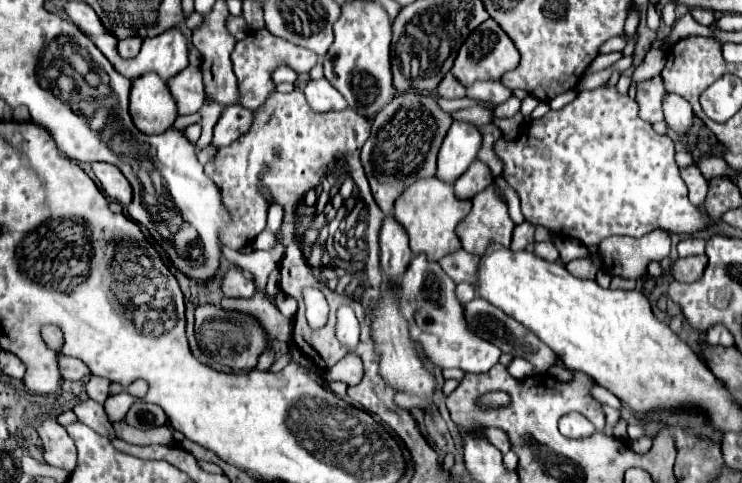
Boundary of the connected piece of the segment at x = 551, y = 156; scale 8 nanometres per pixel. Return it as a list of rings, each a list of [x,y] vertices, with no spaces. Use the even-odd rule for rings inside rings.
[[[614,85],[598,87],[594,91],[580,91],[576,99],[564,109],[548,111],[542,119],[528,121],[514,141],[506,141],[504,137],[500,137],[494,143],[494,153],[504,163],[502,177],[518,193],[526,221],[542,225],[552,233],[576,239],[586,247],[598,245],[612,235],[642,237],[654,229],[678,235],[696,235],[712,227],[712,221],[688,201],[686,183],[682,181],[680,169],[674,161],[674,141],[668,135],[658,135],[648,121],[642,121],[638,115],[638,103],[628,95],[618,93]],[[564,129],[576,129],[576,133],[588,135],[570,139],[568,133],[574,131]],[[576,159],[604,159],[604,165],[600,169],[590,169],[590,173],[582,173],[580,197],[576,197]]]

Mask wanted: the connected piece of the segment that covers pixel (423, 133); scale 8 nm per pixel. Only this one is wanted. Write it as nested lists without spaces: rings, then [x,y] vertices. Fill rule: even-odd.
[[[412,91],[396,95],[374,117],[370,139],[362,147],[362,165],[366,169],[372,195],[386,215],[390,215],[394,201],[412,183],[436,173],[436,155],[450,125],[450,113],[444,113],[436,105],[434,95],[418,95]]]

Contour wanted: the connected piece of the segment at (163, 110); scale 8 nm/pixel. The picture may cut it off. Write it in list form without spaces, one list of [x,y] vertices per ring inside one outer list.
[[[146,73],[132,81],[130,115],[134,125],[146,135],[160,135],[172,127],[176,105],[166,83],[156,73]]]

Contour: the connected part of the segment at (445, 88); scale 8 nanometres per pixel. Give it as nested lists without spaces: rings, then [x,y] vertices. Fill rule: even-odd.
[[[450,73],[442,79],[442,83],[438,85],[438,95],[446,97],[446,99],[462,99],[466,97],[466,87],[462,87],[456,77],[452,77]]]

